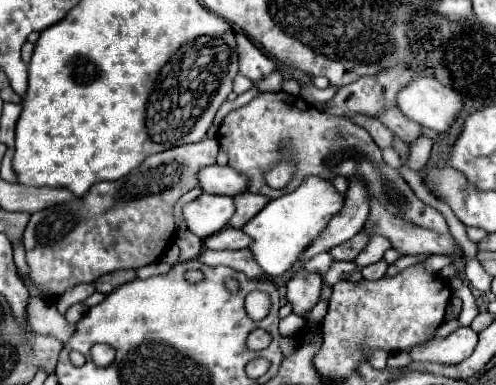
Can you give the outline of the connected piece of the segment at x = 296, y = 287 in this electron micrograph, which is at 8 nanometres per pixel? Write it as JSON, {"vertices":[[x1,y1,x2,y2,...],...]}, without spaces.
{"vertices":[[299,270,295,278,287,282,287,302,293,308,293,314,305,316,319,300,321,294,321,276,307,270]]}

